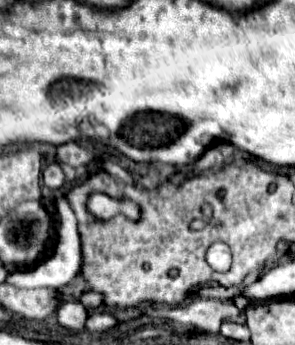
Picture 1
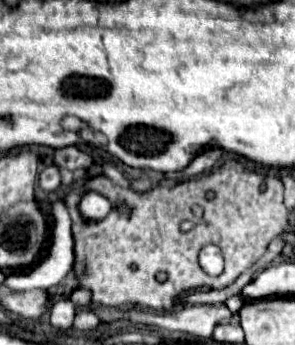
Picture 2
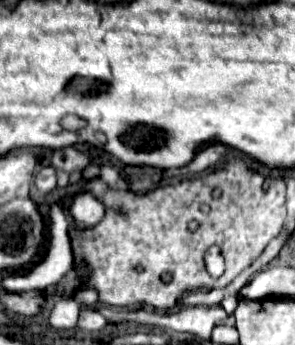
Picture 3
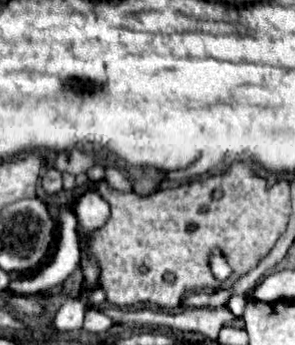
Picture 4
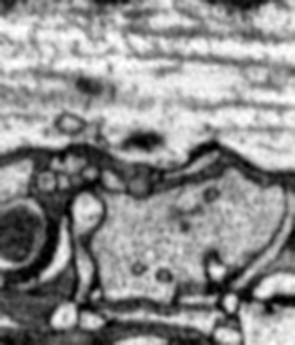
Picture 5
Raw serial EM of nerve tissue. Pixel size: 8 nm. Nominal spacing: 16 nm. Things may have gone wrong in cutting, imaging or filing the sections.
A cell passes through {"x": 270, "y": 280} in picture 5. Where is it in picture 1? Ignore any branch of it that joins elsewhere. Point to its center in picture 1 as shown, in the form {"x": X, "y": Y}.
{"x": 291, "y": 280}

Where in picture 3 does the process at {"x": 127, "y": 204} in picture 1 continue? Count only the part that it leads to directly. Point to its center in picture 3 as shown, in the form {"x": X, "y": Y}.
{"x": 87, "y": 211}

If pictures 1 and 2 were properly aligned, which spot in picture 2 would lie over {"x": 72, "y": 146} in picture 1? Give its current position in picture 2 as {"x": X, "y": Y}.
{"x": 71, "y": 149}

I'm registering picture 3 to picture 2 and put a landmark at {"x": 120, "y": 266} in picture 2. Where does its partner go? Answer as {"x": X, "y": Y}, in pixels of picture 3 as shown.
{"x": 123, "y": 269}

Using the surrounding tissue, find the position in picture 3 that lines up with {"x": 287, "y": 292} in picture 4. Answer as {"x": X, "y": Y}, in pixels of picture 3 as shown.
{"x": 277, "y": 289}

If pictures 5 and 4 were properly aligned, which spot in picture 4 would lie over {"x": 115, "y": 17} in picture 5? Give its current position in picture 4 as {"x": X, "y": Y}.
{"x": 110, "y": 16}

